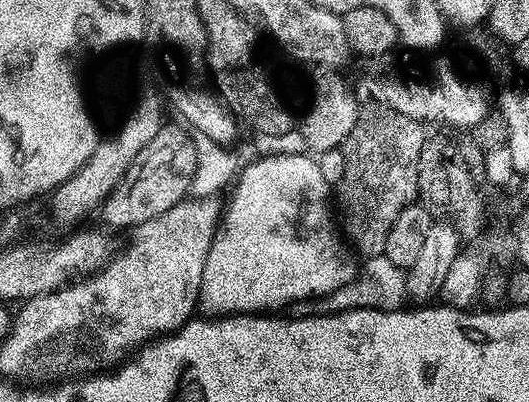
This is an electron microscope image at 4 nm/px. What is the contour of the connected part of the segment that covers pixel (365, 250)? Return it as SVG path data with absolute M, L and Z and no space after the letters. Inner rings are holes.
M368 103L360 107L356 125L340 147L345 174L336 186L341 215L338 221L343 236L364 259L383 255L390 227L405 207L417 200L418 156L428 138L422 123L401 115L383 103Z

